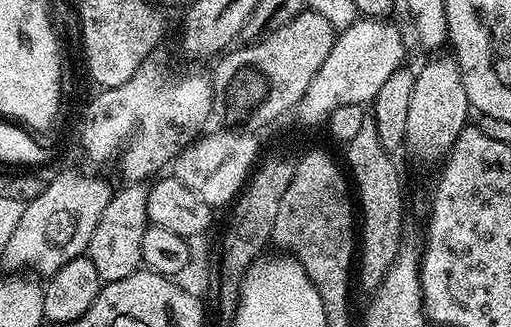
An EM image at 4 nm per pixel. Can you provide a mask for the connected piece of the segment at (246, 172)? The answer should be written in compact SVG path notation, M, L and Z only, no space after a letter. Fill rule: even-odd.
M224 129L225 131L213 131L202 134L200 137L188 143L176 159L171 164L172 178L177 179L183 185L187 185L187 189L191 189L196 193L208 207L220 209L224 203L232 204L234 200L241 194L246 186L247 180L250 178L251 172L254 170L255 164L258 162L257 155L257 139L256 134L250 133L245 129Z

